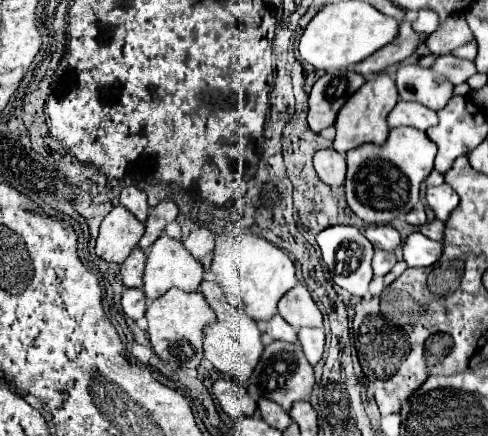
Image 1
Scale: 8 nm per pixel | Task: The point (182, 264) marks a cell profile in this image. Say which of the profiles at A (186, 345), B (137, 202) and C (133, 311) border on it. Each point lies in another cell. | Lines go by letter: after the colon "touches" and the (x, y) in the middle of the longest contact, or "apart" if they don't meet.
A: touches (173, 287)
B: apart
C: touches (144, 294)

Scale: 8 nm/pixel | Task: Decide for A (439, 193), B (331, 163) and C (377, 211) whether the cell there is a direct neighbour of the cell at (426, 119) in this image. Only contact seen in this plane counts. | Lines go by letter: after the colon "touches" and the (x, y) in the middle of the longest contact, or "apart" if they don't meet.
A: apart
B: apart
C: touches (409, 126)

